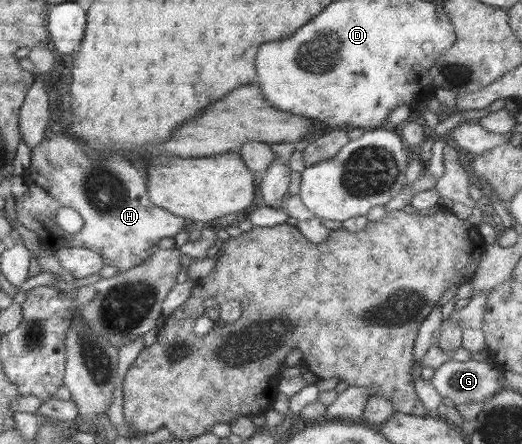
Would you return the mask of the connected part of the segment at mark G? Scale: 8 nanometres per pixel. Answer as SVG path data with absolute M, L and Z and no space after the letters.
M450 359L435 369L429 381L442 398L449 398L456 408L469 402L487 401L502 390L498 373L492 360Z

